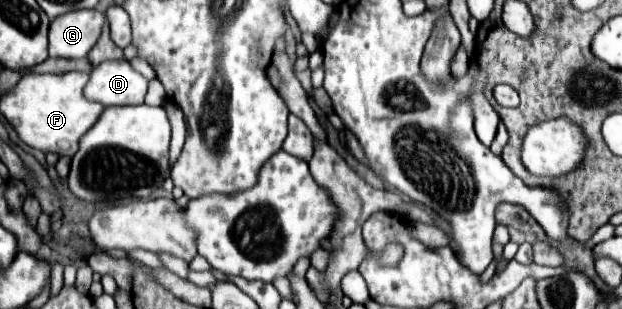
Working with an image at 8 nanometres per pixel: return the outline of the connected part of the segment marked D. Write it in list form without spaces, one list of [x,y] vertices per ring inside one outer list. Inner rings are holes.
[[[125,59],[105,61],[103,65],[95,67],[91,71],[89,83],[85,85],[85,97],[101,103],[105,107],[111,107],[111,105],[141,105],[143,99],[145,99],[145,93],[147,93],[147,79],[141,73],[137,73],[129,65],[129,61],[125,61]]]

